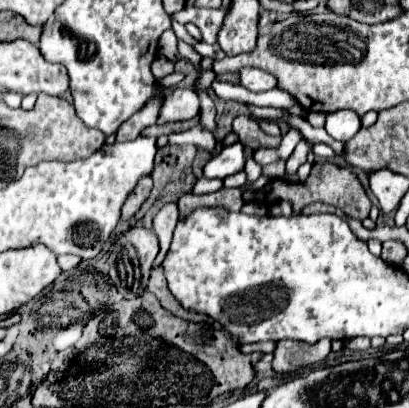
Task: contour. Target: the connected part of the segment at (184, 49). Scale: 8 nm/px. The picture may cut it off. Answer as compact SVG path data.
M178 39L178 50L181 57L192 63L198 69L198 73L200 74L201 55L198 54L193 47L191 47L181 39Z

